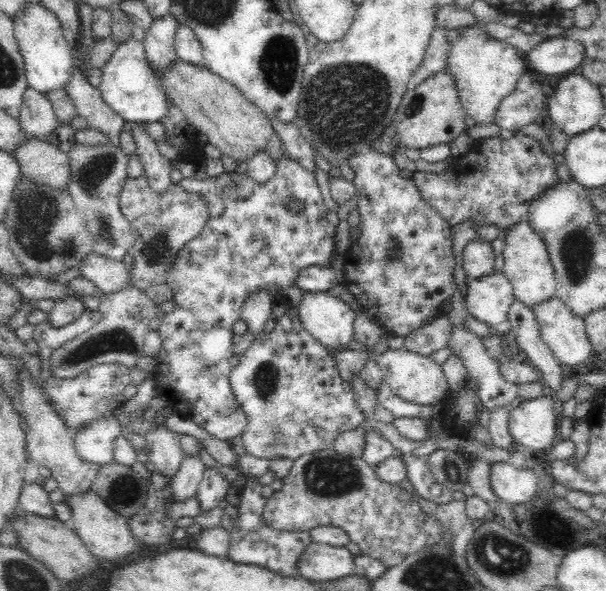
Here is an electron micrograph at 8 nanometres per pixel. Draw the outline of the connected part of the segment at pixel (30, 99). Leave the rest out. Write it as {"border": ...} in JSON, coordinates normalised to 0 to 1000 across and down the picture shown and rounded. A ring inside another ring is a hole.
{"border":[[[48,147],[40,157],[38,178],[28,205],[46,237],[73,240],[74,234],[91,227],[97,215],[78,162],[66,161]]]}

